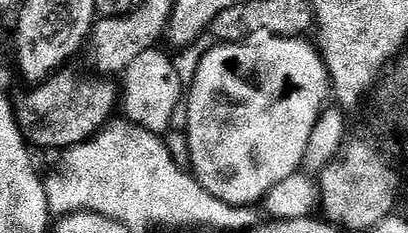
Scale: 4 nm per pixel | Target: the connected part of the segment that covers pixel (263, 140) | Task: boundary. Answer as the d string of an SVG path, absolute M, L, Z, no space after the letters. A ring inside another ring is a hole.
M270 36L269 38L258 38L253 42L243 42L240 44L219 43L217 47L211 49L199 64L196 70L195 80L188 86L188 103L185 105L187 142L190 144L190 165L193 175L203 184L211 194L229 204L240 204L243 206L254 206L265 201L266 195L284 178L288 178L292 173L299 171L303 167L308 142L312 130L316 126L318 116L324 110L328 97L331 95L330 75L326 72L326 63L322 60L322 53L318 51L313 43L309 44L309 39L295 38L292 36Z

